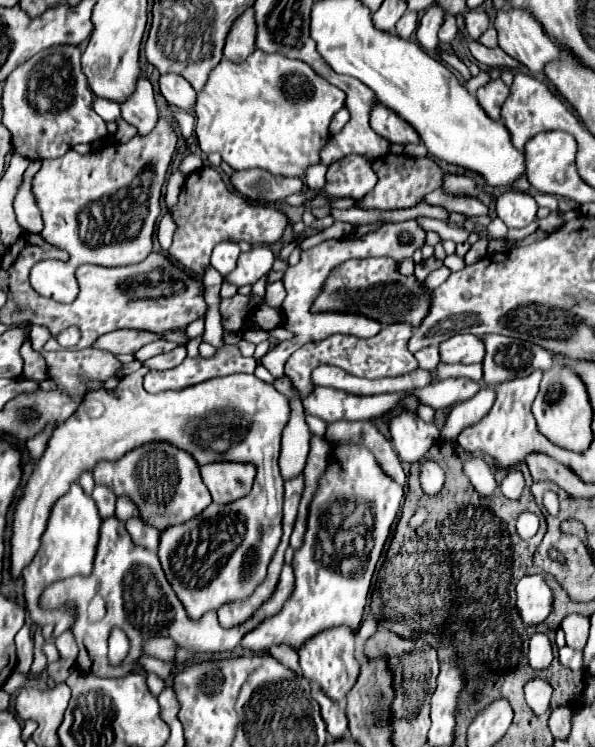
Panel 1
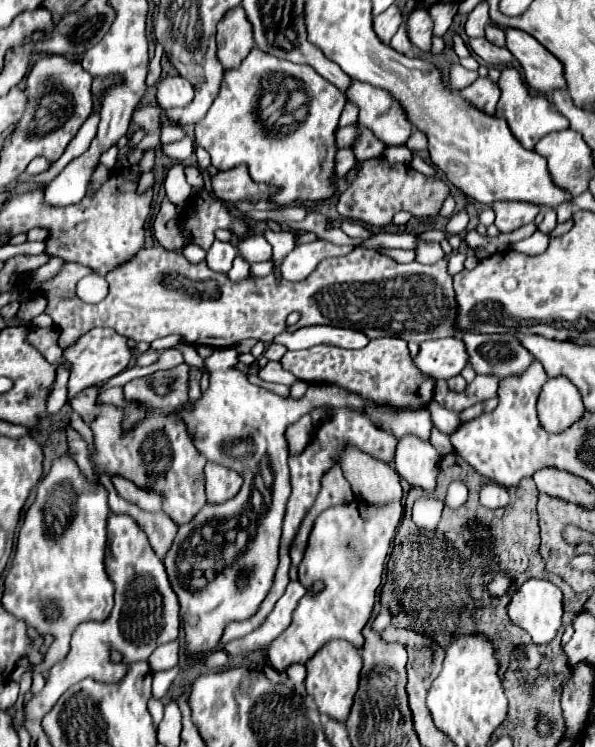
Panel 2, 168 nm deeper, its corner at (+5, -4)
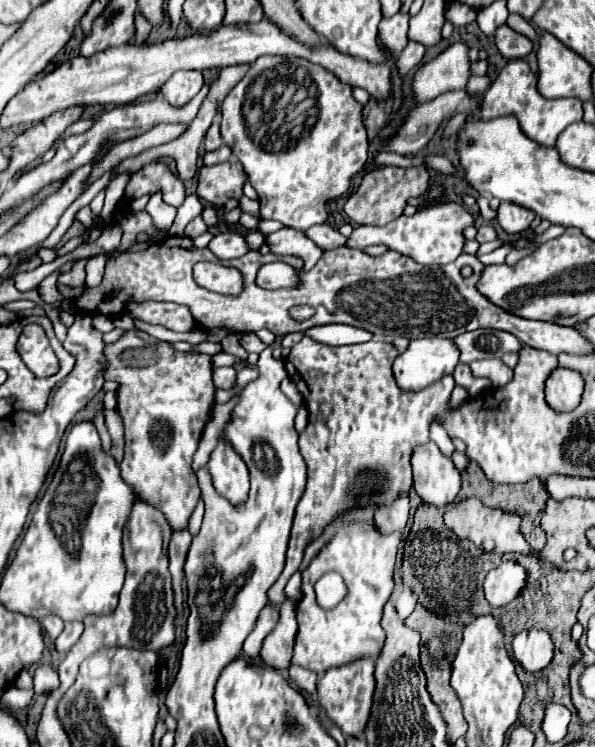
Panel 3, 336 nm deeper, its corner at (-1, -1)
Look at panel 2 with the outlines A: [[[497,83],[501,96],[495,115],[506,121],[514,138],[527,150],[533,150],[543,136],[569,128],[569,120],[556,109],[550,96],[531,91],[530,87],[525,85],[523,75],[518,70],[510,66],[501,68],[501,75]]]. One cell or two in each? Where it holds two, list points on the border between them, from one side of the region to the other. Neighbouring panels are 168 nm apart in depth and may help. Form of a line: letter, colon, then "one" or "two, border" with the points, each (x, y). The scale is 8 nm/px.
A: one

